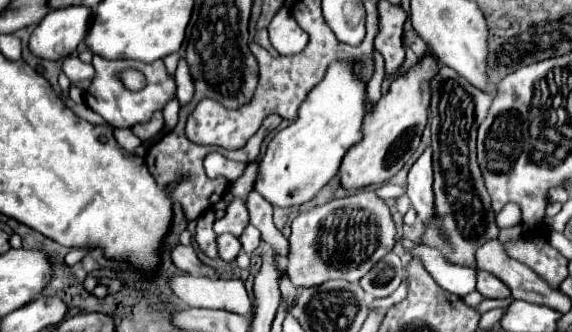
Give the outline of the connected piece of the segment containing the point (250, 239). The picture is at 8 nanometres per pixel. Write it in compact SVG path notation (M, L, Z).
M247 225L247 229L243 231L243 235L239 237L241 245L243 245L243 251L245 253L253 253L257 247L259 247L259 241L261 241L261 233L253 227L253 225Z

